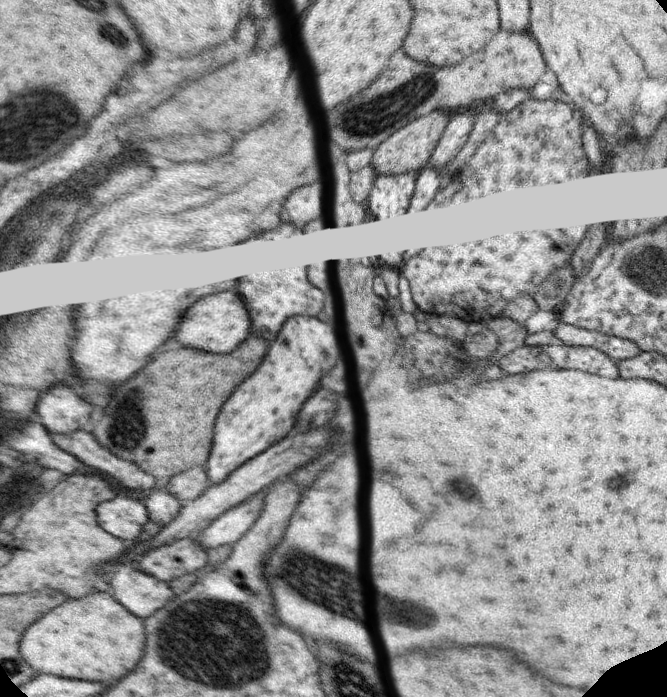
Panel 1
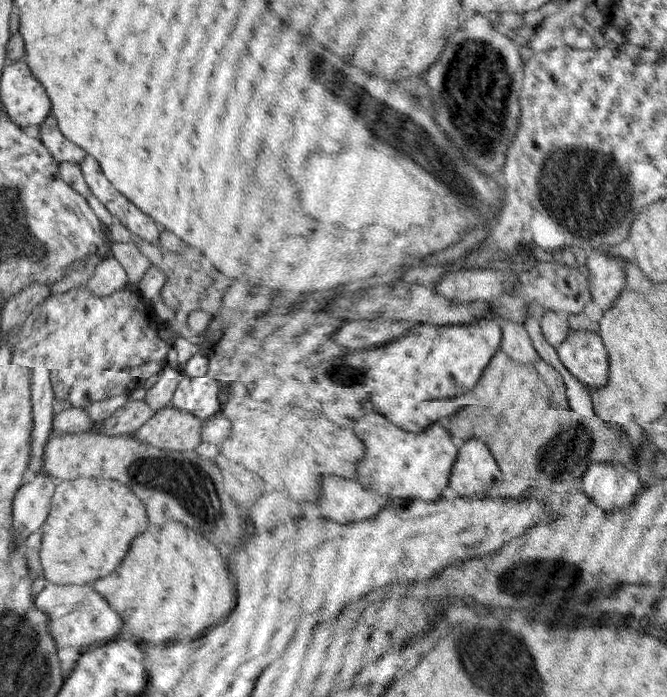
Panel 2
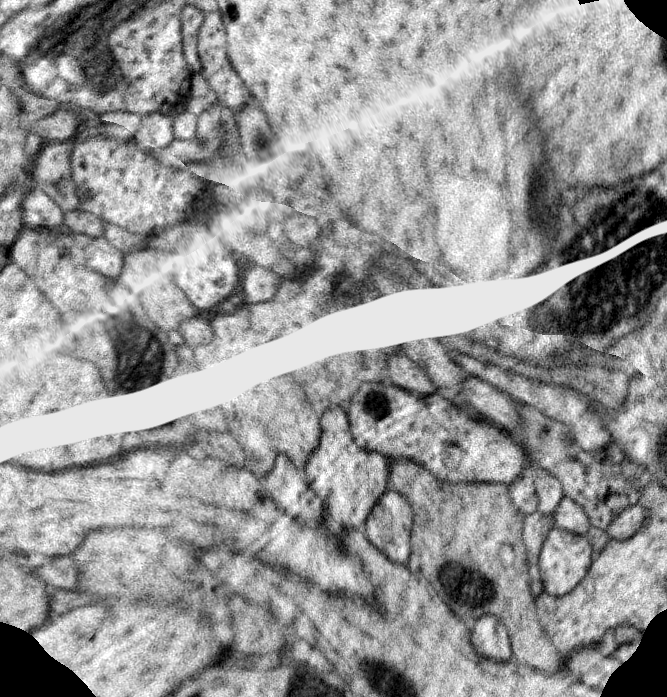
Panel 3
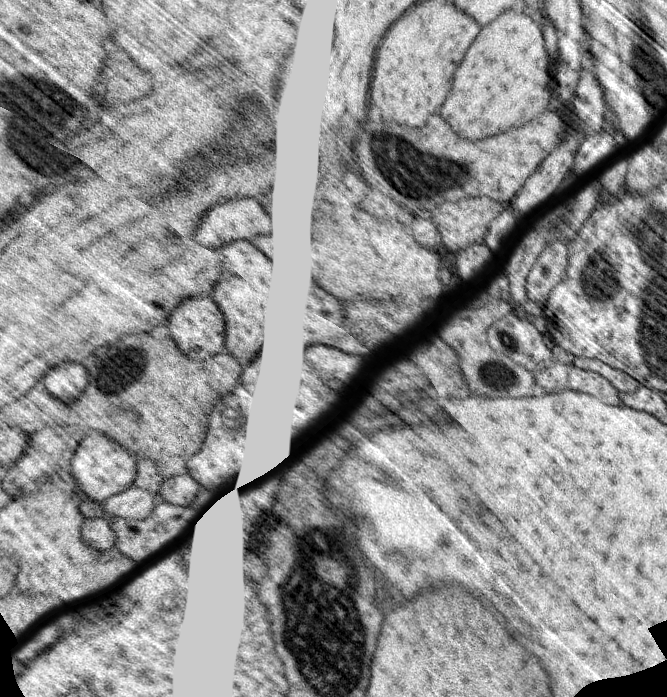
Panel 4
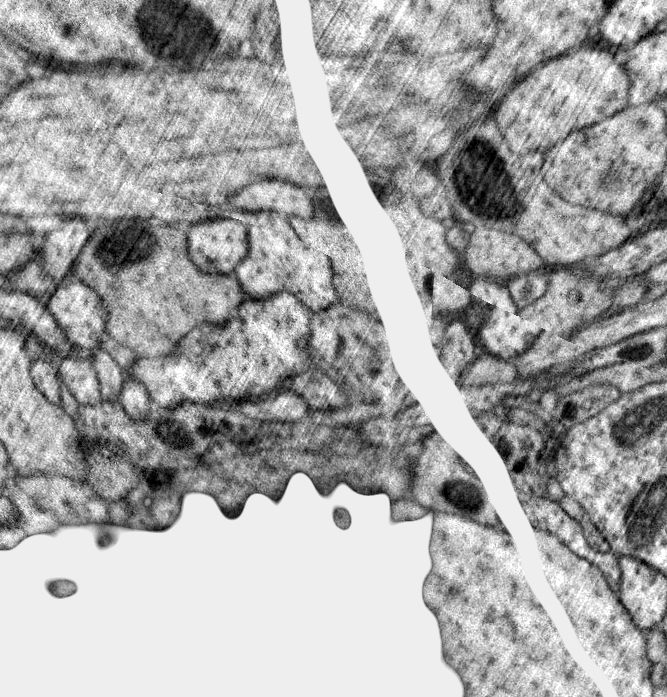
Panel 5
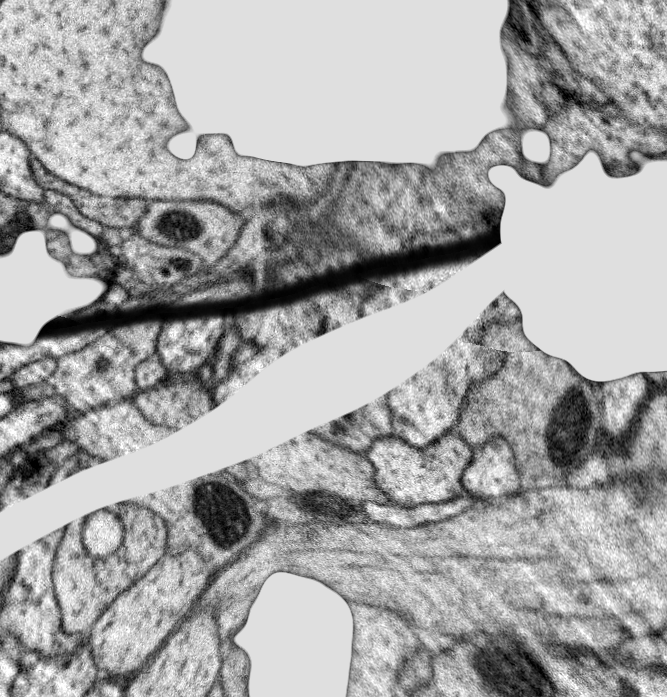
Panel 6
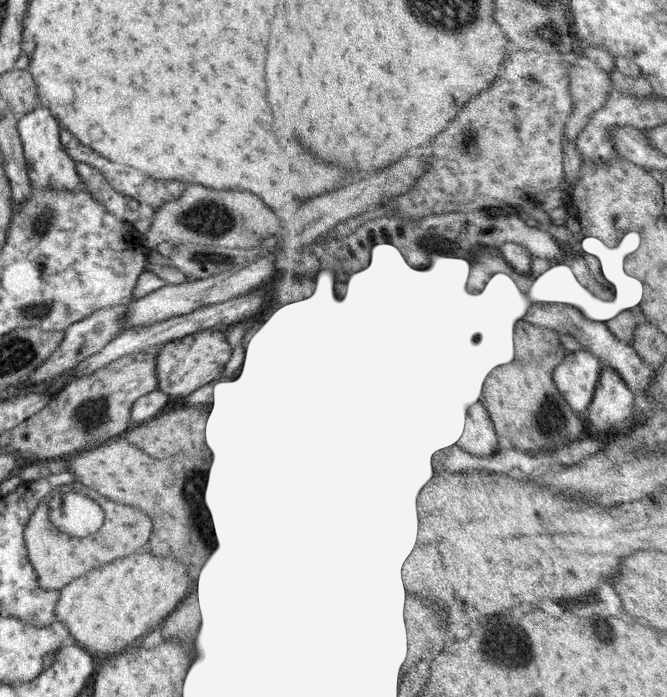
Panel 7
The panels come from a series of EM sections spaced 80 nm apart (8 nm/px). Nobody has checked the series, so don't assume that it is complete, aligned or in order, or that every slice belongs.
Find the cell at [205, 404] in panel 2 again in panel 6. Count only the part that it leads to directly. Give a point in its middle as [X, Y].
[188, 338]

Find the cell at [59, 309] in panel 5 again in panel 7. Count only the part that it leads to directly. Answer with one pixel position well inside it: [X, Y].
[577, 380]

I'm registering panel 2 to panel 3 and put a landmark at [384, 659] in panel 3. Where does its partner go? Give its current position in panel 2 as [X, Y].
[526, 566]

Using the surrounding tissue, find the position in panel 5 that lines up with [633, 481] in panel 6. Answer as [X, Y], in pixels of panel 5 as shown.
[62, 210]

